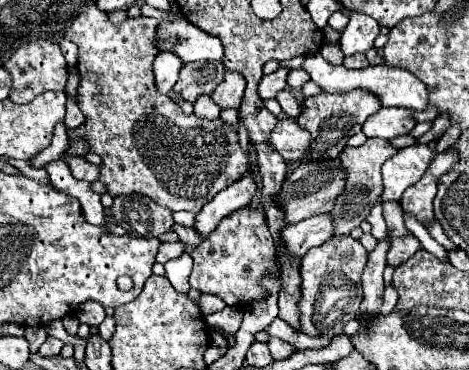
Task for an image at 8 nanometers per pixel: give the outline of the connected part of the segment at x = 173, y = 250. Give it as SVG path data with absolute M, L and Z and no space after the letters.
M177 241L177 243L161 243L159 253L157 253L157 261L165 263L165 261L169 261L173 257L179 257L183 253L183 249L185 249L185 243L181 243L181 241Z

